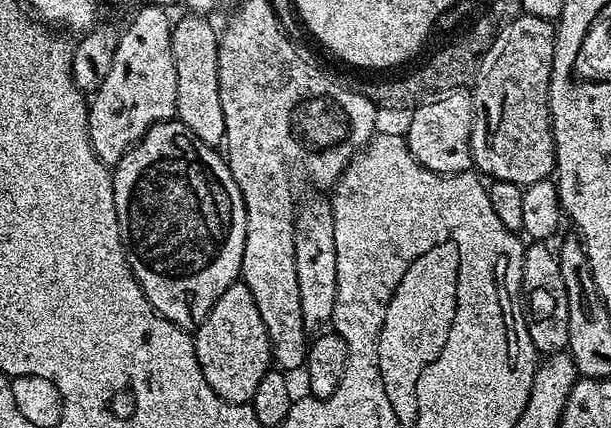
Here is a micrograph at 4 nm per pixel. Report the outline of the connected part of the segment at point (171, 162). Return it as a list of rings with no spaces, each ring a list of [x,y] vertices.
[[[173,119],[171,121],[159,121],[156,125],[151,125],[150,128],[142,135],[142,139],[137,141],[131,149],[126,151],[126,155],[122,155],[122,159],[111,170],[112,186],[114,187],[114,207],[116,208],[116,214],[118,215],[118,223],[120,224],[120,234],[124,240],[124,250],[128,256],[128,262],[132,268],[132,274],[138,279],[138,283],[142,287],[142,291],[146,295],[146,299],[156,308],[156,312],[160,316],[165,317],[170,323],[174,323],[180,329],[187,329],[189,331],[195,331],[200,328],[200,324],[206,319],[206,315],[214,307],[214,303],[222,295],[222,291],[226,291],[226,287],[230,287],[240,277],[240,268],[242,267],[242,251],[246,247],[246,207],[244,206],[244,200],[240,194],[240,188],[238,183],[234,183],[234,175],[230,171],[227,160],[223,156],[220,157],[216,154],[217,150],[213,146],[197,141],[196,136],[190,131],[190,127],[183,125],[179,119]]]

